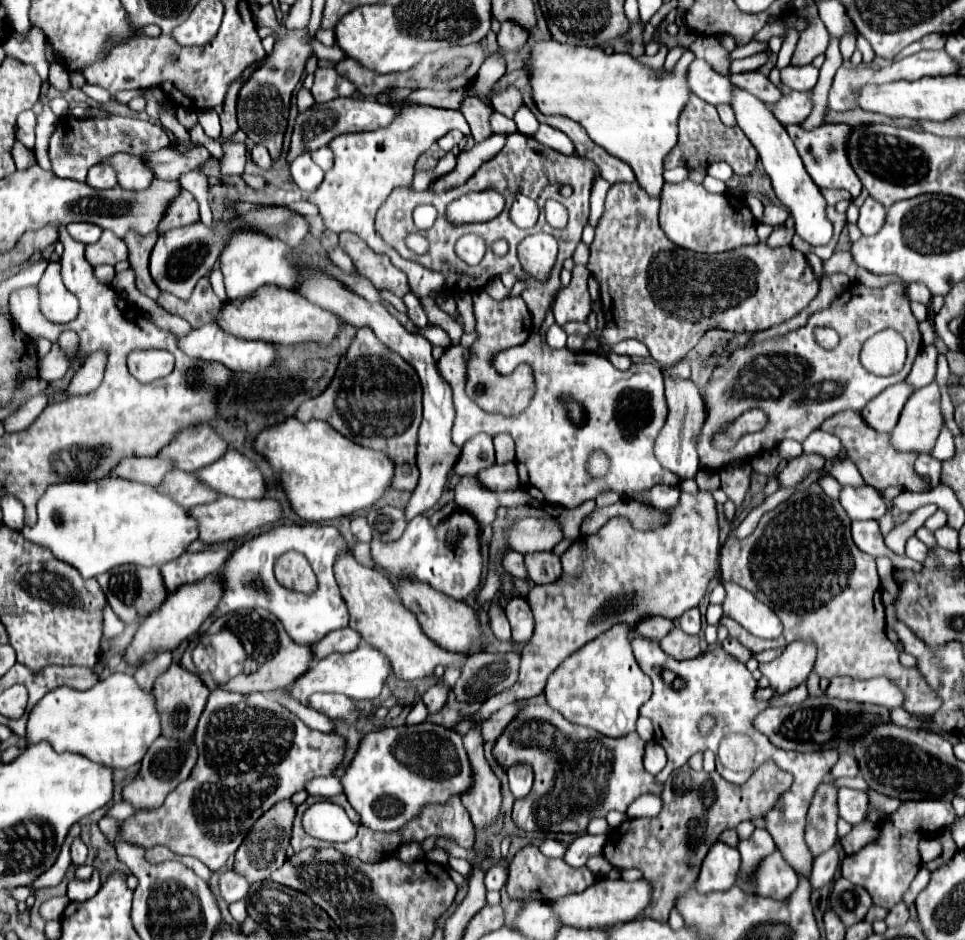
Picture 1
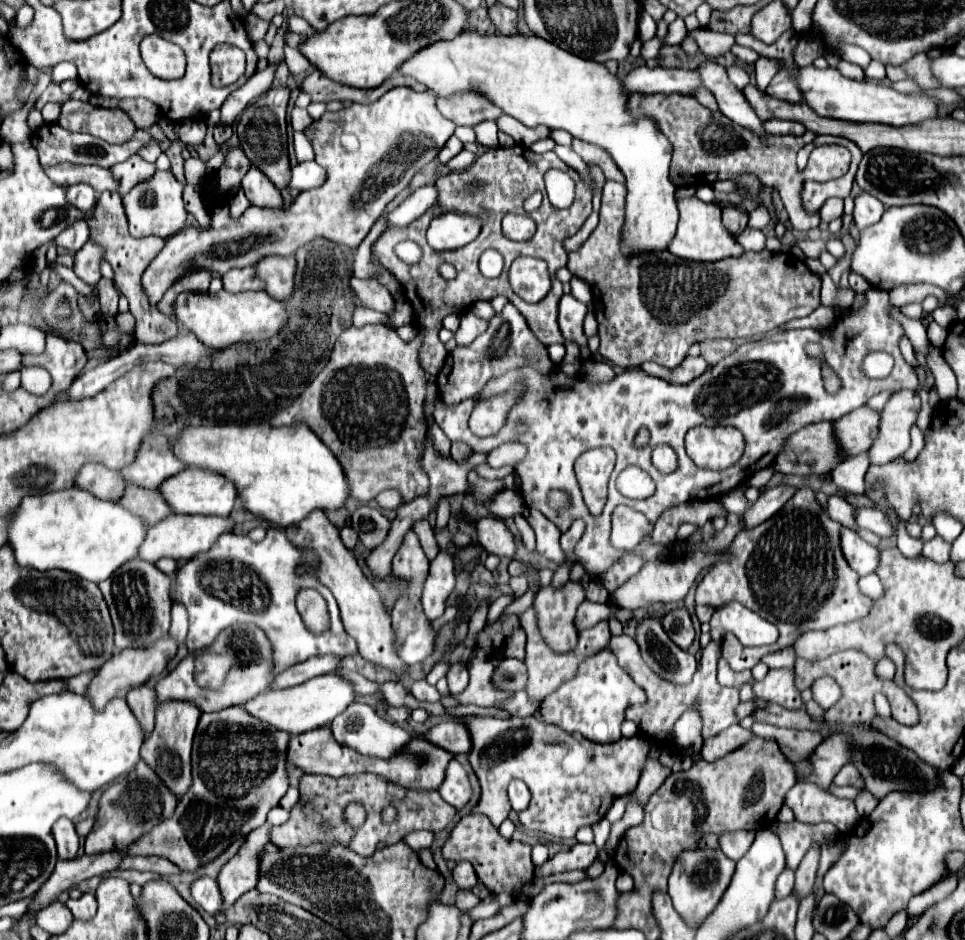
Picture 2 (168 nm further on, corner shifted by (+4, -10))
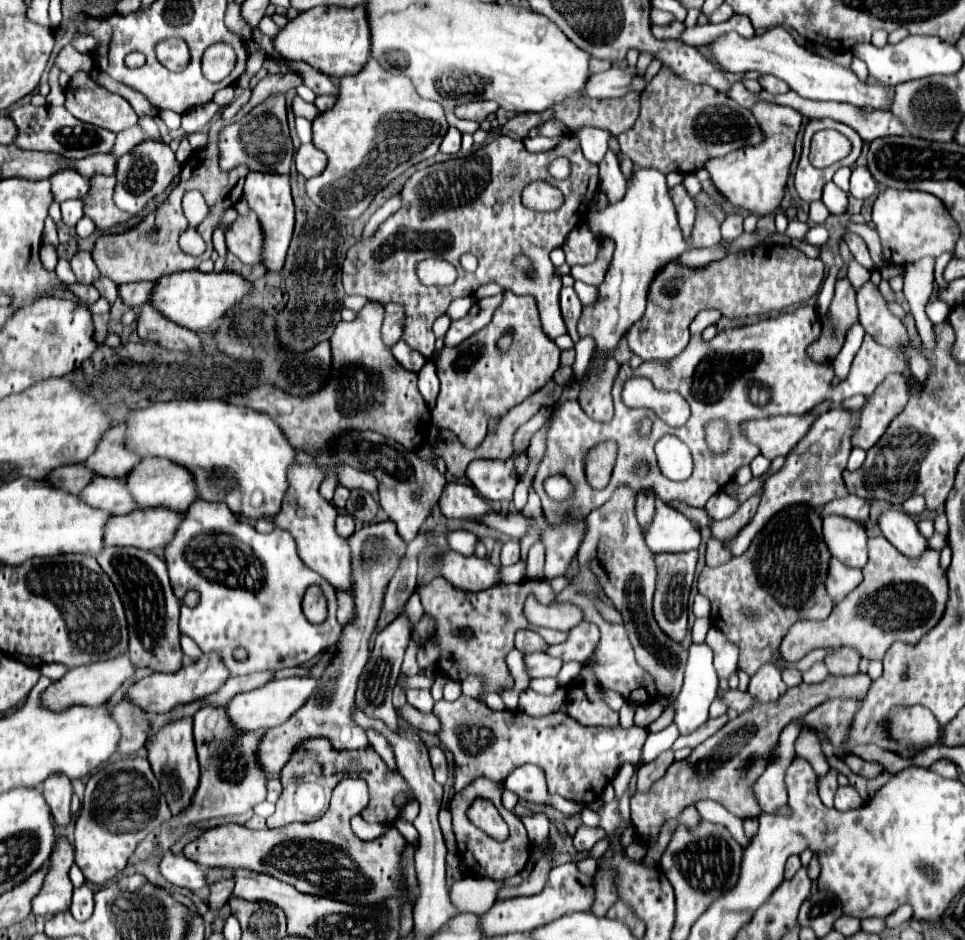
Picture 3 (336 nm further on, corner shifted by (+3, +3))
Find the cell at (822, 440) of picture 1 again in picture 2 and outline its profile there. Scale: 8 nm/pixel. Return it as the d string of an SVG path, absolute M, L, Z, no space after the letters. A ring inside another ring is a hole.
M866 454L848 458L832 470L832 480L842 490L848 490L854 494L864 494L864 490L866 490L864 476L866 476L868 466L870 466L870 462L868 462Z

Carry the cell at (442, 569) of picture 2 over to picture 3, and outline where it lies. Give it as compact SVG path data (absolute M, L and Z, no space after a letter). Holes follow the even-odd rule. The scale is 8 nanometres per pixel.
M411 595L411 599L409 599L407 605L403 607L403 611L405 611L405 615L407 615L409 623L411 623L411 631L413 631L415 625L419 623L419 619L423 617L423 607L421 607L421 603L419 603L419 597L417 597L417 595Z

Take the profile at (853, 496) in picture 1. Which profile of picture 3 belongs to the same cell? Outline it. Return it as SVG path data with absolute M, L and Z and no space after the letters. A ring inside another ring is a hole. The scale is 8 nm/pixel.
M885 511L879 519L879 529L885 539L907 557L921 557L927 551L927 539L919 533L917 521L903 511Z

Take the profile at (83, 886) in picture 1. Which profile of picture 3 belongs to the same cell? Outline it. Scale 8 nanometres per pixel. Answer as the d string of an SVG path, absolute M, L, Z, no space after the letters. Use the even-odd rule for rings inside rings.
M83 885L73 891L73 901L71 901L71 915L77 921L85 921L93 913L93 889L89 885Z

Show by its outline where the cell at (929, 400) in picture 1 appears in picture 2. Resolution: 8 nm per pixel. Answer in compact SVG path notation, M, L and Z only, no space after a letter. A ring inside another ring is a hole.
M894 392L880 414L880 434L868 450L870 464L888 464L910 448L910 428L916 424L920 406L918 392Z

